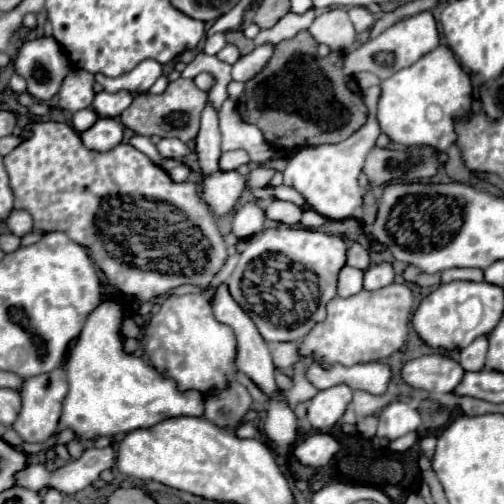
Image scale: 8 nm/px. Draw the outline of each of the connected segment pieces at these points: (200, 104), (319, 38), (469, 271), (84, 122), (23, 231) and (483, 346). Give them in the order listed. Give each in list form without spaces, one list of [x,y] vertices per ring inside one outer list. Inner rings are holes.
[[[178,78],[176,82],[170,82],[166,92],[160,96],[154,96],[154,94],[134,96],[132,106],[128,106],[128,110],[124,110],[120,120],[126,128],[130,128],[142,136],[152,136],[152,134],[158,134],[162,138],[174,136],[174,138],[180,138],[182,142],[188,142],[188,140],[194,140],[198,134],[200,114],[206,106],[206,100],[208,100],[208,94],[202,92],[200,88],[196,88],[194,80]]]
[[[334,8],[330,12],[322,12],[316,16],[314,24],[308,28],[316,42],[326,44],[332,52],[342,52],[356,40],[356,30],[342,8]]]
[[[450,268],[442,272],[442,282],[452,282],[452,280],[470,280],[470,282],[480,282],[484,278],[482,270],[478,268]]]
[[[92,108],[72,114],[72,126],[76,132],[86,132],[90,126],[94,126],[96,120],[98,120],[98,114]]]
[[[14,210],[8,216],[6,226],[8,226],[8,230],[12,234],[16,234],[16,236],[22,238],[22,236],[26,236],[26,234],[32,232],[32,216],[28,212],[24,212],[24,210]]]
[[[480,336],[470,346],[460,350],[460,366],[466,372],[480,372],[484,368],[486,352],[488,352],[488,340],[484,336]]]

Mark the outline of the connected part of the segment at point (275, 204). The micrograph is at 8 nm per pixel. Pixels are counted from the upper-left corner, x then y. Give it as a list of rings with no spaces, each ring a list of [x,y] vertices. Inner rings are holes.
[[[272,200],[266,208],[266,218],[294,226],[302,218],[302,208],[292,204],[292,202],[282,202],[282,200]]]

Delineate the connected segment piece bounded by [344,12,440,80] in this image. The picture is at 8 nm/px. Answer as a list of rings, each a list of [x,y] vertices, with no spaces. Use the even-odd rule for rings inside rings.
[[[420,12],[410,18],[398,20],[394,26],[384,30],[380,36],[360,44],[356,50],[346,50],[344,54],[344,72],[346,74],[358,74],[358,72],[372,72],[378,78],[390,78],[402,68],[412,66],[416,60],[420,60],[424,54],[432,52],[440,44],[436,20],[430,12]]]

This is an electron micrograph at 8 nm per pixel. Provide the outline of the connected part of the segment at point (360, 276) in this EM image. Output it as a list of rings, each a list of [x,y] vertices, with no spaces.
[[[344,266],[340,270],[340,276],[338,276],[338,296],[340,298],[348,298],[348,296],[358,294],[362,290],[362,280],[364,280],[364,272],[362,270]]]

